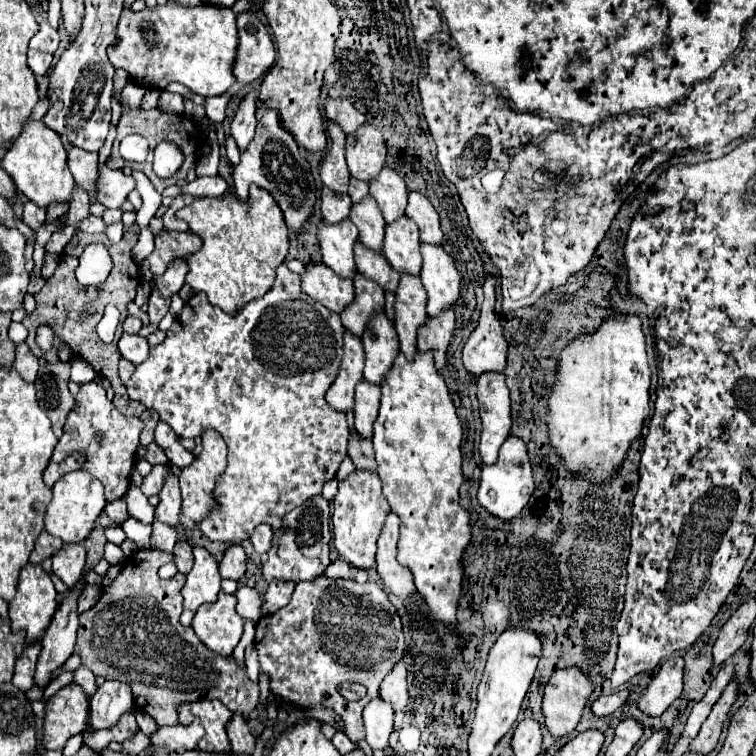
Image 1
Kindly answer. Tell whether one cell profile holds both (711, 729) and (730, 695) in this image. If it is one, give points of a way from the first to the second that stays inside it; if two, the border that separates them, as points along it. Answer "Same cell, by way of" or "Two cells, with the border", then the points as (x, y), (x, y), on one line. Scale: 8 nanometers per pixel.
Same cell, by way of (713, 716)

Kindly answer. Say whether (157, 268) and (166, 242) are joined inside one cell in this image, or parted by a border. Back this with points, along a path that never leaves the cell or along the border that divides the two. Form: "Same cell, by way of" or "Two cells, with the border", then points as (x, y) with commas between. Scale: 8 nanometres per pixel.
Same cell, by way of (155, 256)

